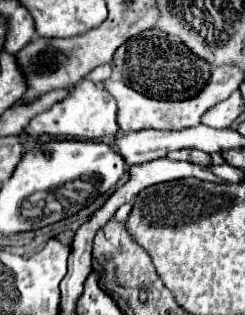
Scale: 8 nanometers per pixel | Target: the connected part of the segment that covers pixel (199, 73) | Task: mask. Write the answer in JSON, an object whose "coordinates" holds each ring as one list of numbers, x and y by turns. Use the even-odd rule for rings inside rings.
{"coordinates":[[144,30,138,36,126,40,116,50,114,66,128,86,156,100,184,100,194,96,210,76,210,64,196,60,196,56,192,56,192,52,184,48,176,36,168,36,160,30]]}

